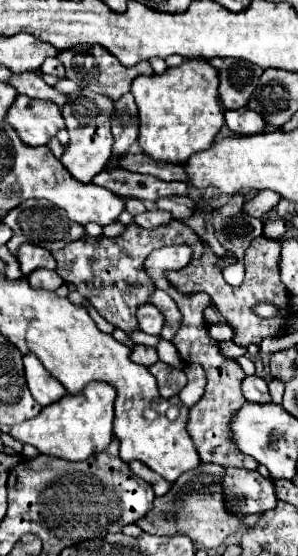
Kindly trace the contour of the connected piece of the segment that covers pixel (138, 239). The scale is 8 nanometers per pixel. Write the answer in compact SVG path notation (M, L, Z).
M171 219L167 225L159 225L155 229L143 229L139 225L127 225L123 235L119 237L81 237L79 241L71 241L71 245L65 245L63 249L55 251L53 257L57 261L57 273L75 285L75 289L115 327L123 329L127 335L133 331L139 331L137 321L137 309L143 303L149 303L151 295L155 293L155 287L149 285L135 285L125 281L135 281L141 273L143 259L159 247L167 245L187 245L193 249L193 259L203 255L203 241L199 235L183 221Z

